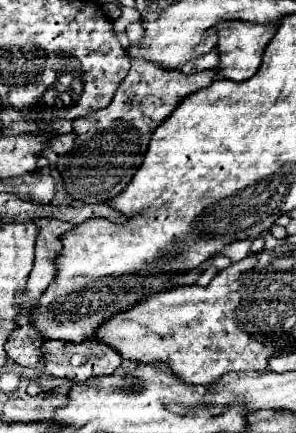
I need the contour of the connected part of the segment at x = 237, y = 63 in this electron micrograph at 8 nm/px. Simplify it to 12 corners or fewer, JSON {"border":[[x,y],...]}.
{"border":[[221,21],[219,73],[255,75],[277,23]]}

